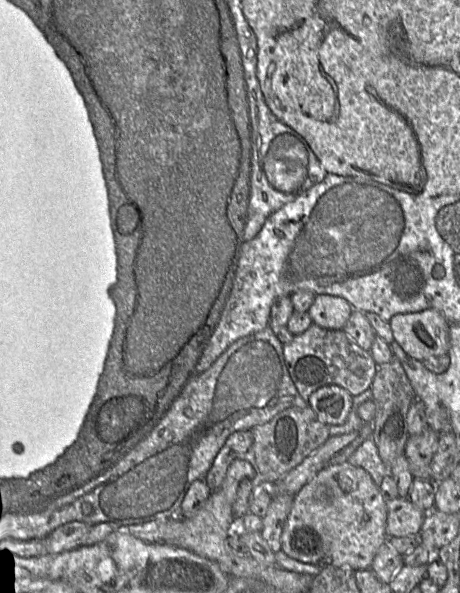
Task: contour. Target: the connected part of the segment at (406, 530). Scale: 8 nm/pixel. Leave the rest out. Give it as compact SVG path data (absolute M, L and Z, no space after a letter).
M396 498L386 502L388 538L418 536L426 513L416 508L409 498Z

